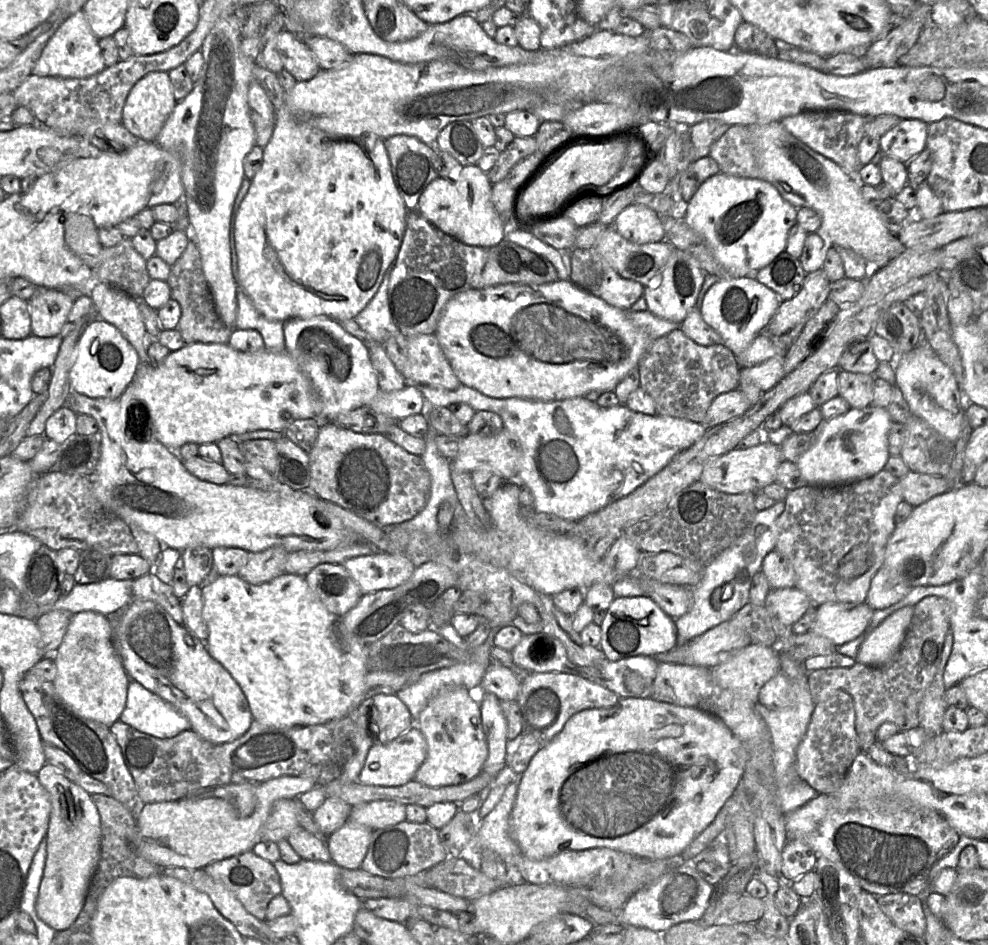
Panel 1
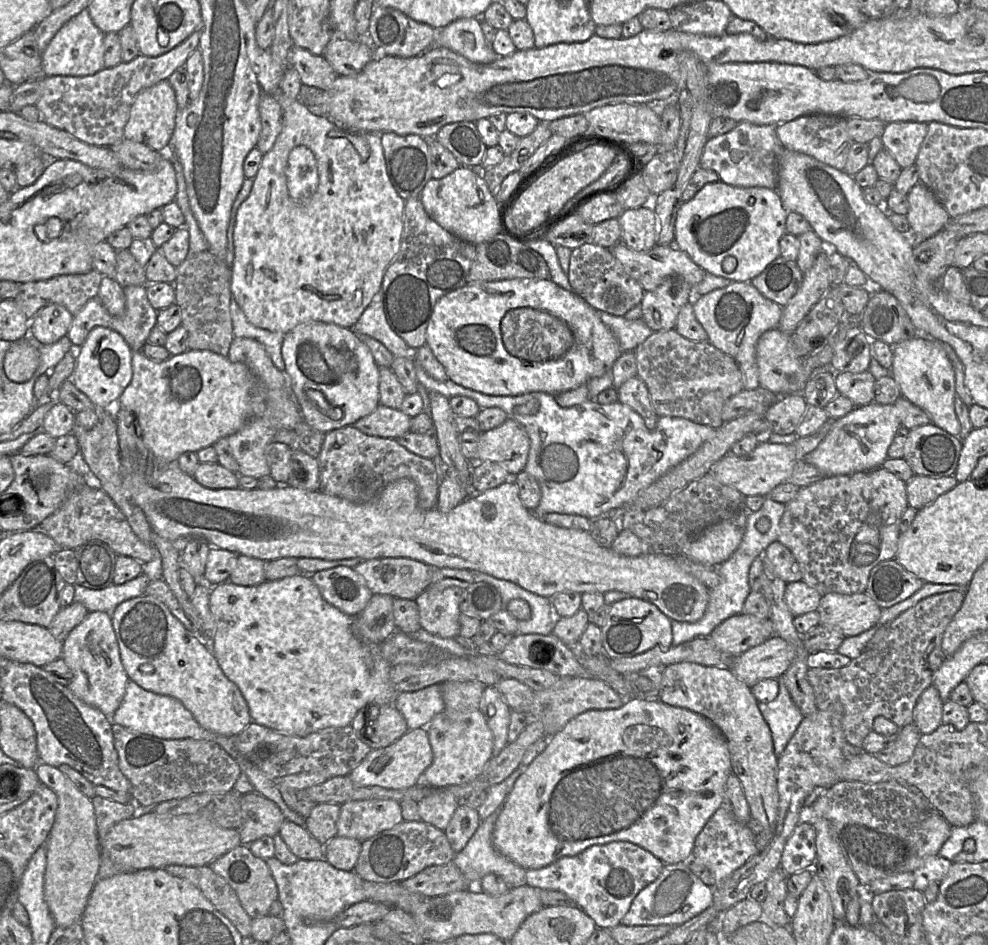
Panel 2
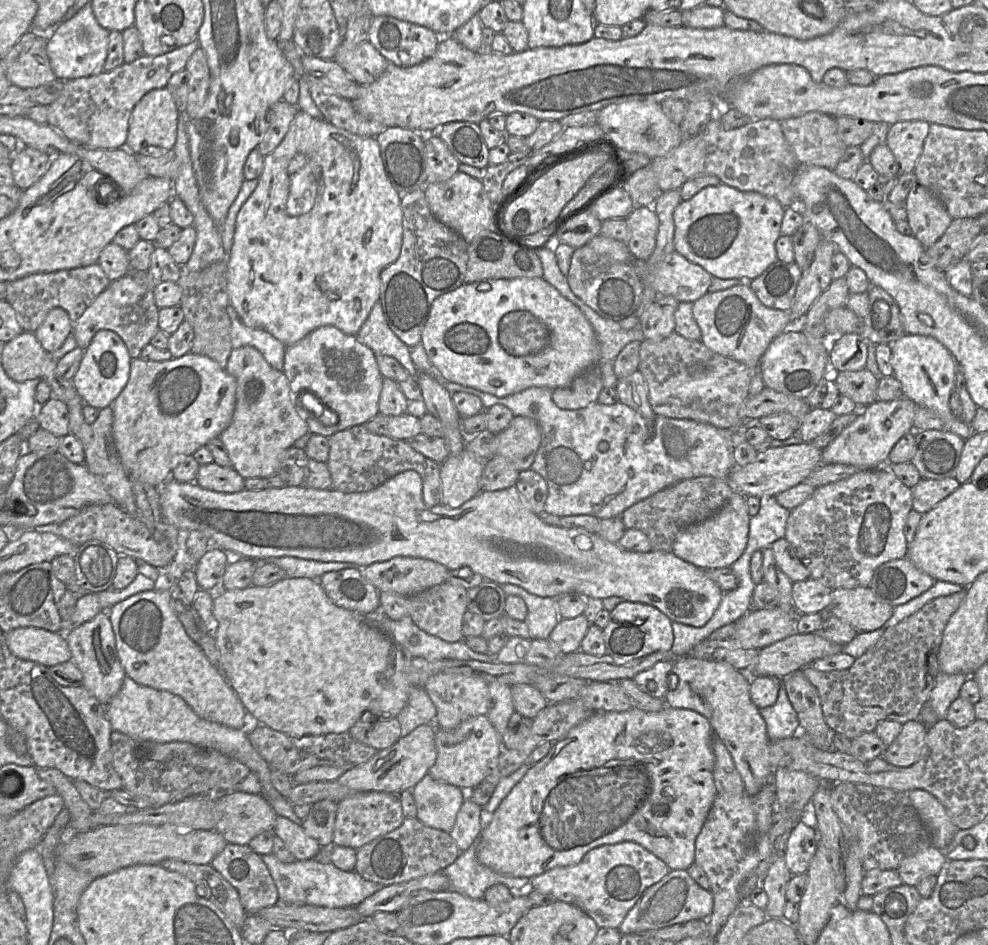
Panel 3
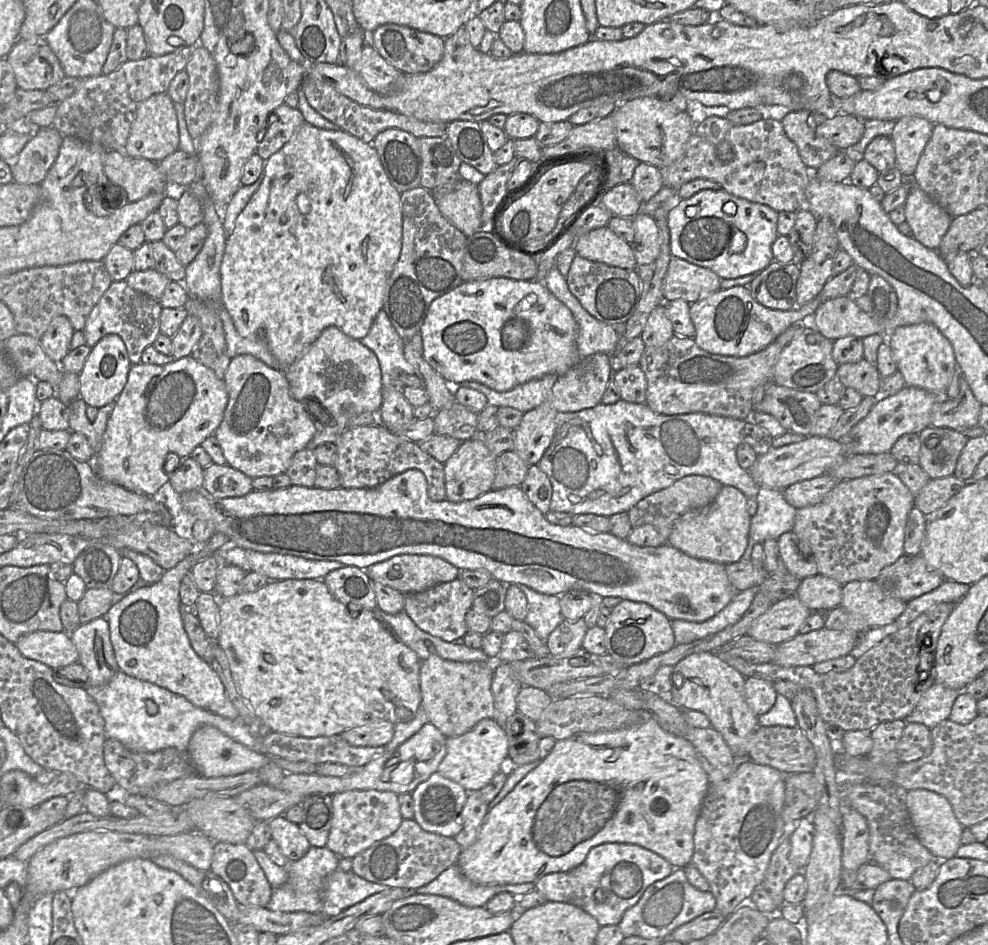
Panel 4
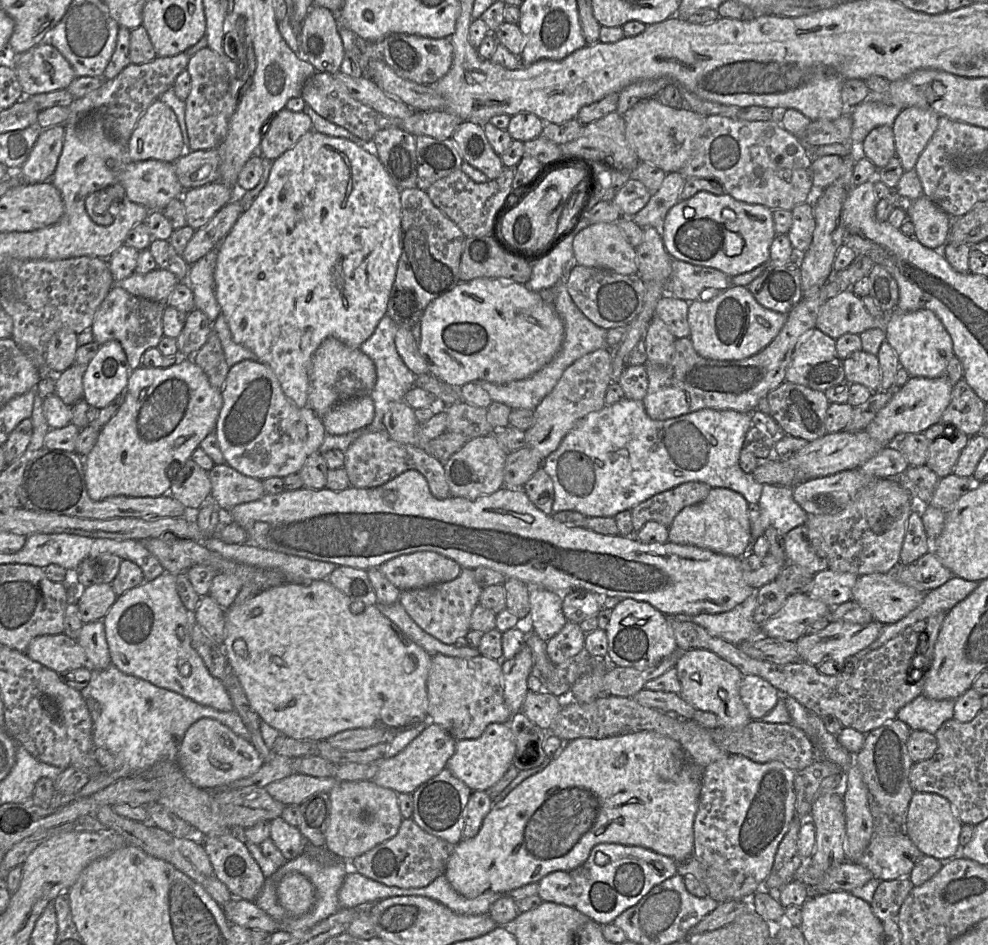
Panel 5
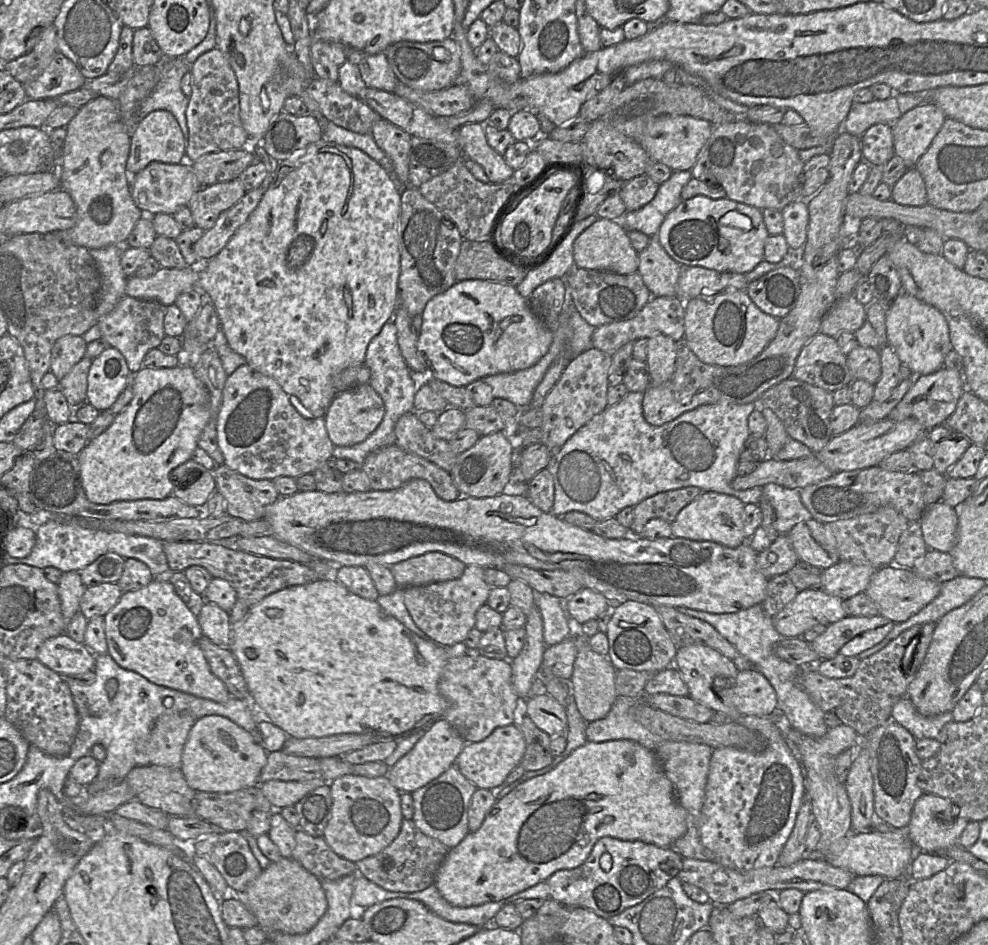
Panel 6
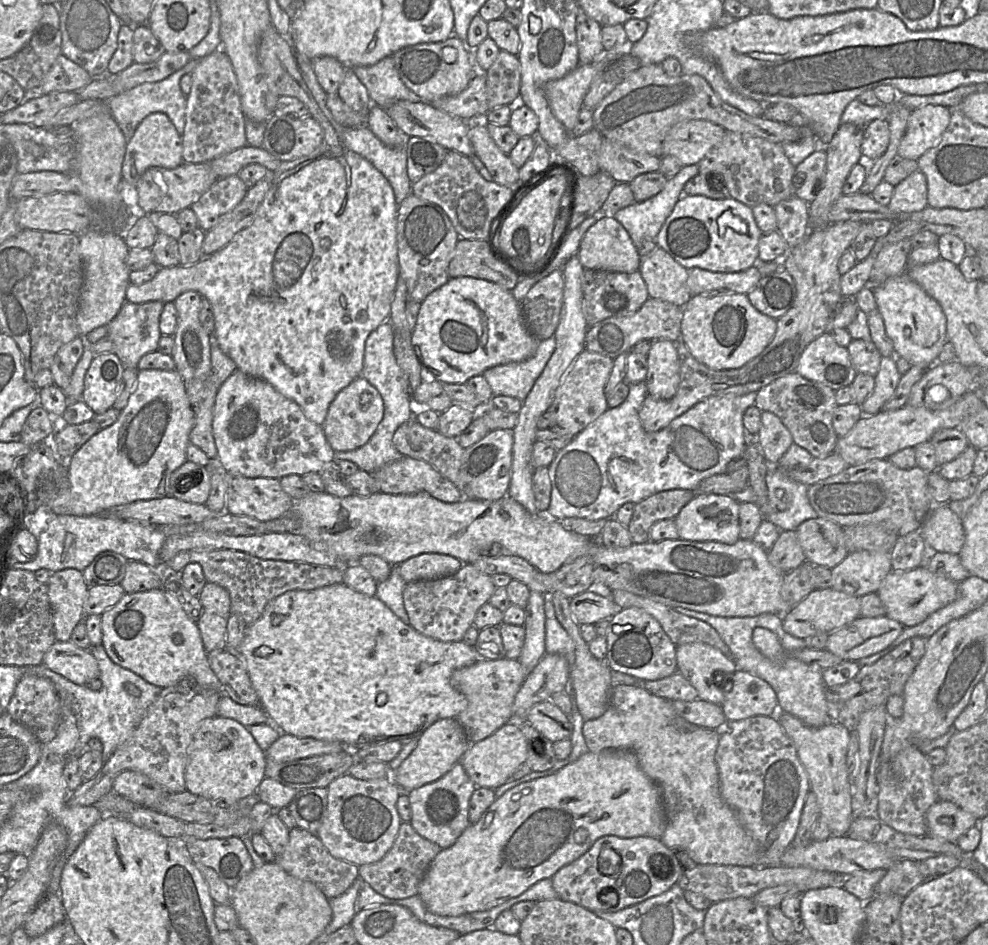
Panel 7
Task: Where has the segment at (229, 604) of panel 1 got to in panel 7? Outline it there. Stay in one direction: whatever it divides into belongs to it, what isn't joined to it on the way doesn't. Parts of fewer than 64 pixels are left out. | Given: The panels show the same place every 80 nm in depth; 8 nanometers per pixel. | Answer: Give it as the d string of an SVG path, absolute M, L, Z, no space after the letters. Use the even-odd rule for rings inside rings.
M344 583L324 586L314 590L290 590L272 599L265 607L262 615L253 624L247 626L245 637L238 649L255 689L259 707L261 707L272 723L282 733L301 738L314 738L324 741L341 742L347 749L381 745L391 741L403 744L420 735L433 723L444 718L455 718L468 706L466 697L453 688L451 676L456 669L477 662L480 657L476 649L463 641L443 642L428 637L415 630L410 624L403 622L384 602L376 596L368 596Z

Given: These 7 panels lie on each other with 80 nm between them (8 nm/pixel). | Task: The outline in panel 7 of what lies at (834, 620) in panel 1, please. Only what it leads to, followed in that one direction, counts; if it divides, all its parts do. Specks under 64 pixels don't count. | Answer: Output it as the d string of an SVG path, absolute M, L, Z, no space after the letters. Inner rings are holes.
M922 564L907 571L891 570L876 592L883 602L886 616L904 627L923 622L930 614L953 602L958 596L958 583L940 574L931 572Z

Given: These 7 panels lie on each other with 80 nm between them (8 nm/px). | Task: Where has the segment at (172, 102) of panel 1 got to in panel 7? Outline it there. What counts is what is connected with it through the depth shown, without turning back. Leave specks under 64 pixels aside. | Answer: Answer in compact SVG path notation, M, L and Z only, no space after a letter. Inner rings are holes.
M161 112L151 113L143 119L134 135L127 142L122 163L123 187L130 196L133 188L150 167L174 169L183 163L183 140L168 116Z

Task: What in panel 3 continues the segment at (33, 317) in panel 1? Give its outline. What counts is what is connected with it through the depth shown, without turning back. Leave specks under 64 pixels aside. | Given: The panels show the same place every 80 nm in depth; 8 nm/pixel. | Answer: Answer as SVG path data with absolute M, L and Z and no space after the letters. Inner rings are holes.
M57 307L49 311L43 323L33 334L44 350L53 353L62 346L72 328L73 324L68 313Z

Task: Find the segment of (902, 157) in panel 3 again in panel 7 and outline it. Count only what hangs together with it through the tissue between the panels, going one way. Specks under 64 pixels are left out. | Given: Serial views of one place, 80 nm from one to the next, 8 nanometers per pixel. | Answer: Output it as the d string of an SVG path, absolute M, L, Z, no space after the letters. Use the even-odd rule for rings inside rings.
M928 104L913 110L898 148L903 158L918 160L934 147L949 125L952 109Z

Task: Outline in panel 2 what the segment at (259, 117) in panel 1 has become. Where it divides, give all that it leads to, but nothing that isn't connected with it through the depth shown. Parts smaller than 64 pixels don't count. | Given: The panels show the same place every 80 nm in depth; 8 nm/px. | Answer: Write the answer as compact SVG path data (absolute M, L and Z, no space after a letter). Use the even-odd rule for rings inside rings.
M264 94L259 100L261 132L255 147L264 155L269 152L282 130L282 110L274 95Z

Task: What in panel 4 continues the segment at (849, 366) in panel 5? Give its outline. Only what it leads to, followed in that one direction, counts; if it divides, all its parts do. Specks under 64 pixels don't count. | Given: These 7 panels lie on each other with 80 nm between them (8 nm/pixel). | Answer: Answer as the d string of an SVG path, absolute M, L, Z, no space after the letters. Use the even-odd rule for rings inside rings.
M864 358L856 363L846 363L838 366L836 379L845 388L853 388L864 397L879 398L882 378L876 366Z

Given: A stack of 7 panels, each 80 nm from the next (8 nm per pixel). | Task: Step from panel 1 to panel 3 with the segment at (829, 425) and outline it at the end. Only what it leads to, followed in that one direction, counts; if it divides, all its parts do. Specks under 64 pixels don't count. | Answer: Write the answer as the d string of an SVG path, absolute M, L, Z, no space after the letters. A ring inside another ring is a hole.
M902 397L888 402L875 401L862 407L856 419L821 452L822 464L846 464L858 470L873 470L885 467L888 456L895 443L906 433L915 431L913 421L919 406L912 400Z

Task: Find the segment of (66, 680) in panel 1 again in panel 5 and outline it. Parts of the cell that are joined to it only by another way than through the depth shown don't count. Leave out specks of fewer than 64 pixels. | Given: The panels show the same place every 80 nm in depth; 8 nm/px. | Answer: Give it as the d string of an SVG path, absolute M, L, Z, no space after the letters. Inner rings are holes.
M103 620L84 624L77 641L84 649L88 666L92 670L104 670L111 665Z

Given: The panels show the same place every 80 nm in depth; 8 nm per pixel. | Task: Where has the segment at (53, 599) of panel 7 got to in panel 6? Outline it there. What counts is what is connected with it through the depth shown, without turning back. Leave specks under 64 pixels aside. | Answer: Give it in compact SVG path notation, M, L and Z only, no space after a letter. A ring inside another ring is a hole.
M77 571L64 572L57 585L66 629L67 624L80 611L80 600L86 586Z

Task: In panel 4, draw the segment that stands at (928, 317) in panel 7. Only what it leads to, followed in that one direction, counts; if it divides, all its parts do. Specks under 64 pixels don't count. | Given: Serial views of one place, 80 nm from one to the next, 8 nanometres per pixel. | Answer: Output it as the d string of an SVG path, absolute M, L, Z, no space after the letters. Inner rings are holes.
M929 322L899 326L887 336L892 357L897 370L902 374L905 384L944 396L958 368L954 349L940 330Z

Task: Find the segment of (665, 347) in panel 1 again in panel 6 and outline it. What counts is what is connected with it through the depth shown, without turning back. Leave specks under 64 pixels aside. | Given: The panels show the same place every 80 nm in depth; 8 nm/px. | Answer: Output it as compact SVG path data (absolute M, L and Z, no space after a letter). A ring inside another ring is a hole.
M843 234L822 247L812 264L798 263L800 292L791 311L779 320L774 339L755 358L736 366L718 366L701 362L683 338L675 342L676 360L672 377L660 385L651 384L643 392L643 416L647 423L661 426L701 405L757 402L772 386L792 377L795 362L804 345L819 333L822 318L838 299L836 283L838 255L844 246Z

